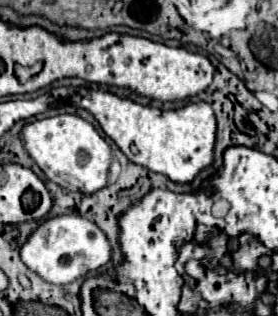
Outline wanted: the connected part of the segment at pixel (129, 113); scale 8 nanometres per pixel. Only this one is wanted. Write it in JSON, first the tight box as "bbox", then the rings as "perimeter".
{"bbox":[85,91,217,183],"perimeter":[[[89,91],[85,95],[85,109],[97,119],[103,133],[115,141],[129,161],[163,173],[175,183],[193,181],[201,169],[213,163],[217,123],[211,105],[205,101],[189,103],[173,111],[161,111],[117,97],[109,91]]]}

